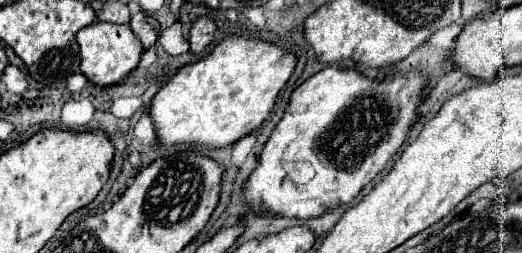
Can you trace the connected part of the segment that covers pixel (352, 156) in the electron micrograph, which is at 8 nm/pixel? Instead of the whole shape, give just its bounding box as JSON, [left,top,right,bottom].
[245,66,425,218]

